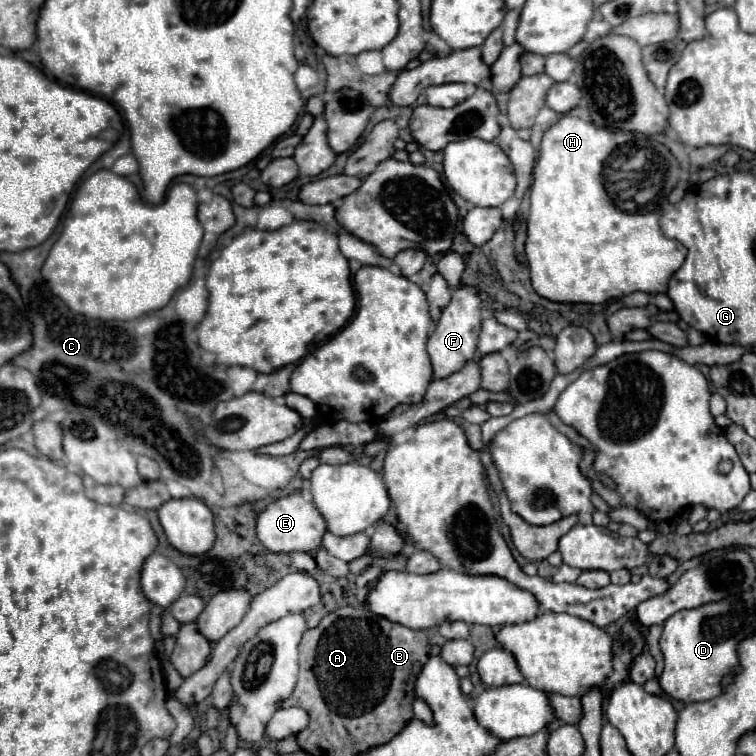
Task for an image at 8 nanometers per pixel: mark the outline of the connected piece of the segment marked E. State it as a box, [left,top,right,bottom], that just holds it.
[257,492,327,554]

